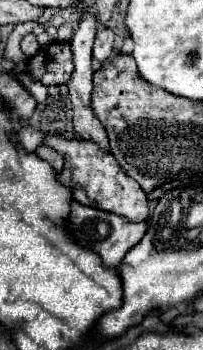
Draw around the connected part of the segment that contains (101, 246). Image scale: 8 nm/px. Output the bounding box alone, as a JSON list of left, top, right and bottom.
[63,200,147,268]

